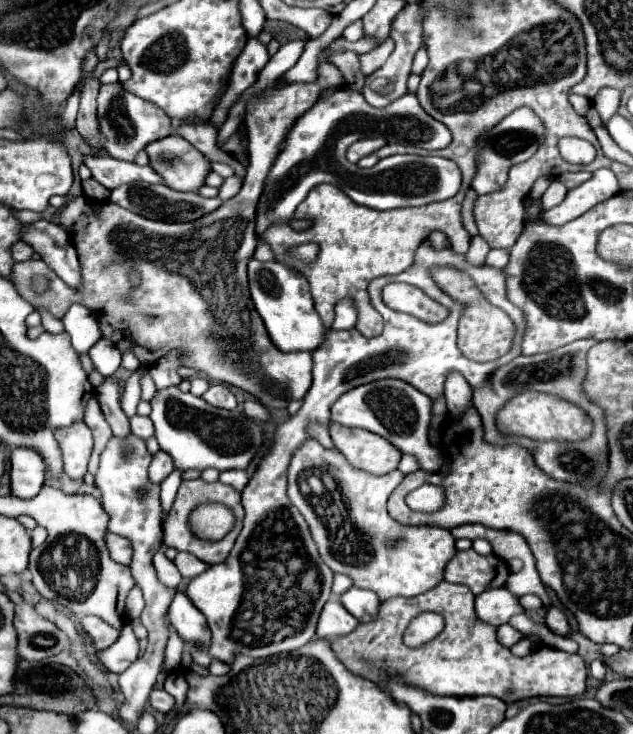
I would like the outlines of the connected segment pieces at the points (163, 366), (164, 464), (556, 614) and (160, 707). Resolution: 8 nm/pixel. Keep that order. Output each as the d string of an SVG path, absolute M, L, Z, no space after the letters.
M168 354L166 358L162 358L162 360L150 370L150 376L152 376L152 380L154 380L154 384L156 384L158 390L166 390L166 388L170 388L170 386L180 386L183 379L176 374L178 366L180 366L180 364L178 364L176 356L174 356L174 354Z
M160 450L152 458L152 464L150 464L150 482L162 484L162 478L166 478L166 474L170 474L170 470L174 470L174 464L172 464L170 456Z
M550 606L550 608L548 608L546 624L548 624L548 628L550 628L554 634L562 634L562 636L568 636L568 634L570 634L568 616L564 614L564 610L560 610L560 608L556 608L556 606Z
M152 690L148 702L150 702L150 706L152 706L154 710L164 712L164 714L170 712L172 706L174 706L174 698L172 698L168 692L164 692L164 690Z

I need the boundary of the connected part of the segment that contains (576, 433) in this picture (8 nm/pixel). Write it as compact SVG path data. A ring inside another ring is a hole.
M531 390L508 401L508 404L498 412L498 426L512 434L541 441L580 440L580 438L590 436L590 432L592 432L592 422L584 414L584 410L580 410L578 406L574 406L566 400L560 400L556 396ZM520 406L526 406L526 408L520 410Z

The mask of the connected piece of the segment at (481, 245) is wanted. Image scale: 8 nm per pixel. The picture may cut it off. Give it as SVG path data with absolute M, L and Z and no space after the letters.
M478 236L478 238L474 238L472 244L470 244L470 250L468 250L468 254L466 254L466 260L468 260L468 262L474 262L474 266L482 266L482 262L486 260L486 254L488 254L488 252L490 252L488 244Z

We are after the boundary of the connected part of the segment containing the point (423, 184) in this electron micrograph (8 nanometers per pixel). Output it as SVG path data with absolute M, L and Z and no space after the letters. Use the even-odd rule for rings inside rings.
M338 90L298 118L278 154L258 202L258 226L290 220L296 206L318 184L334 184L356 204L374 210L422 206L452 198L460 188L460 170L452 160L438 156L388 156L368 170L360 170L344 158L346 148L362 138L386 138L388 142L440 150L450 144L450 130L422 110L416 94L406 92L382 110L370 106L356 90ZM376 176L376 180L368 180ZM422 194L422 198L420 198Z

